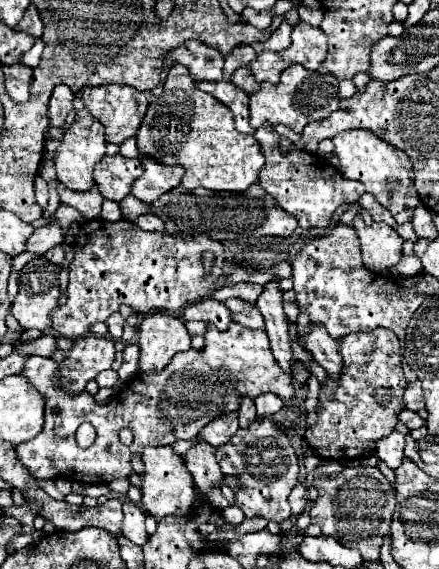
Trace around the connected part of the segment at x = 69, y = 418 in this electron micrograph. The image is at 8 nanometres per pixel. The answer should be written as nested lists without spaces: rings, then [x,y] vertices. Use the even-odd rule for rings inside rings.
[[[230,324],[224,332],[208,326],[202,350],[176,354],[170,366],[158,374],[134,376],[126,382],[120,396],[114,396],[114,402],[108,404],[96,404],[88,392],[74,398],[62,394],[62,390],[54,386],[58,380],[56,374],[58,364],[42,356],[30,356],[20,370],[20,376],[46,400],[42,432],[30,442],[16,446],[18,462],[38,480],[64,478],[82,484],[106,484],[110,480],[128,479],[132,472],[132,452],[144,446],[168,446],[176,440],[196,438],[210,420],[238,410],[244,396],[256,398],[272,392],[282,398],[286,408],[292,408],[296,396],[294,380],[276,362],[266,330],[252,330],[240,324]],[[82,422],[90,422],[96,428],[96,440],[90,448],[80,448],[74,438],[74,430]],[[122,428],[130,428],[134,434],[130,446],[124,446],[118,438]]]

